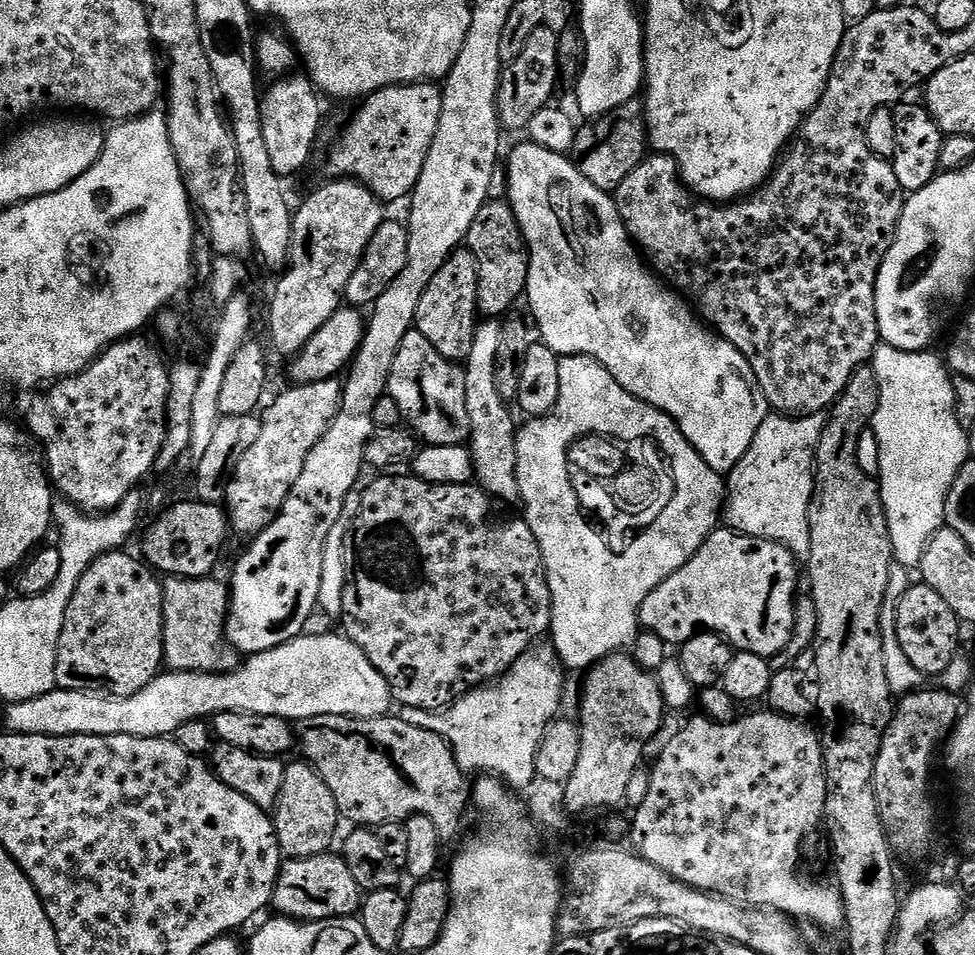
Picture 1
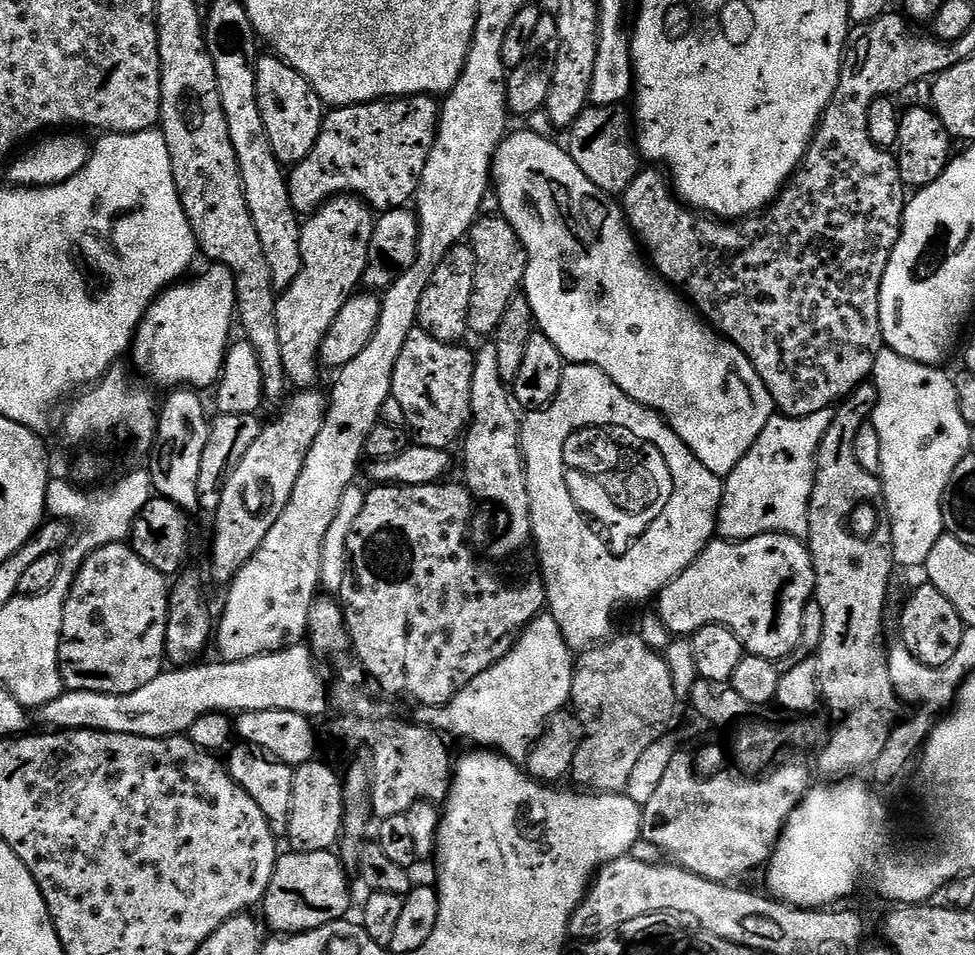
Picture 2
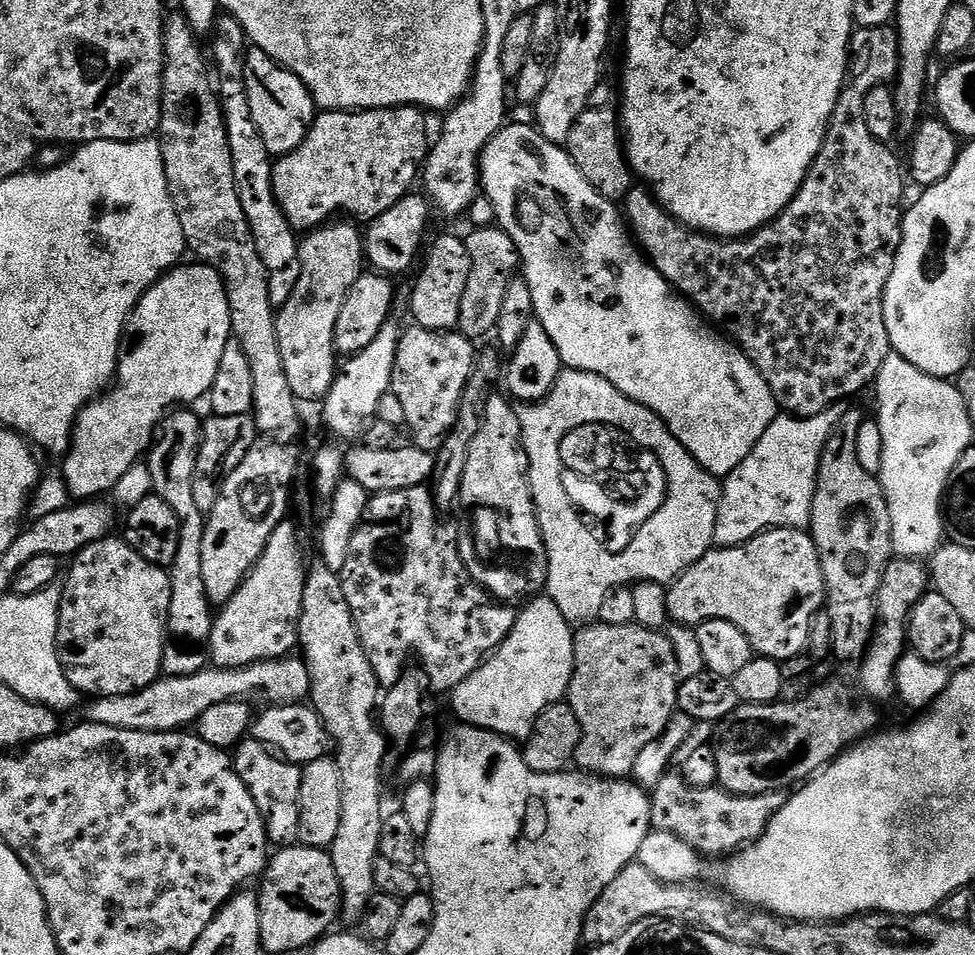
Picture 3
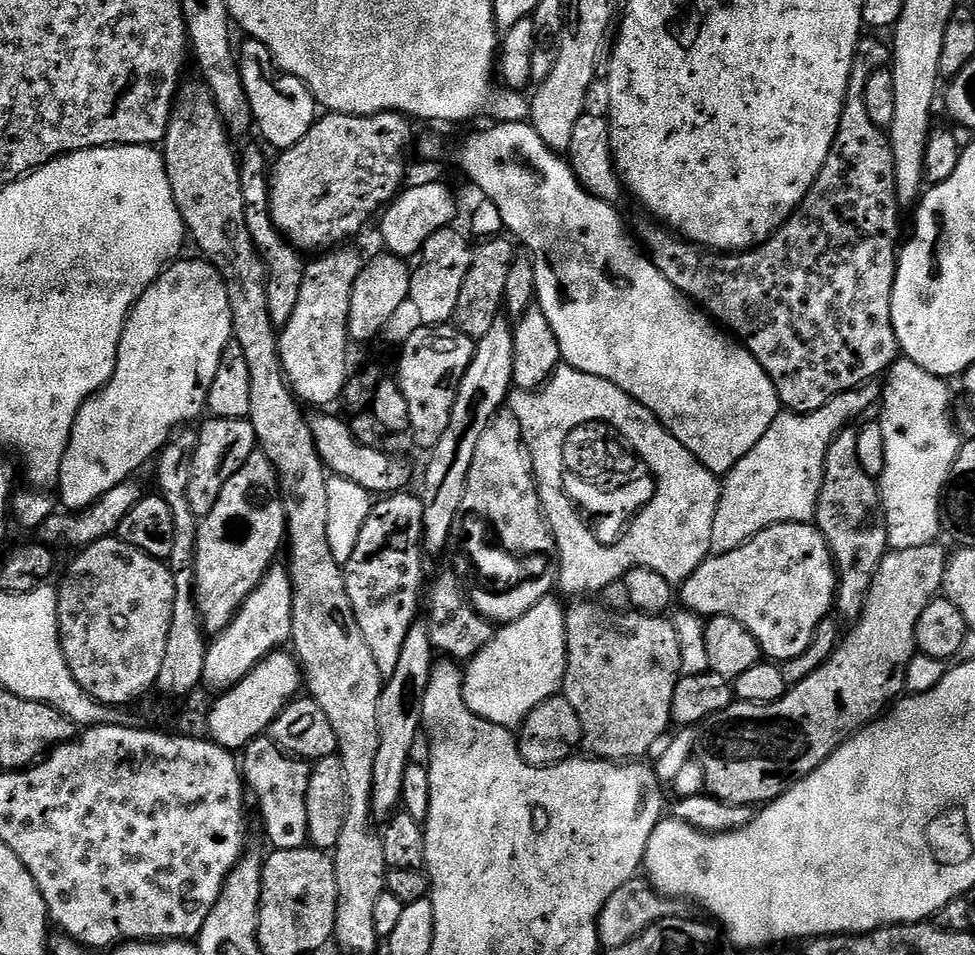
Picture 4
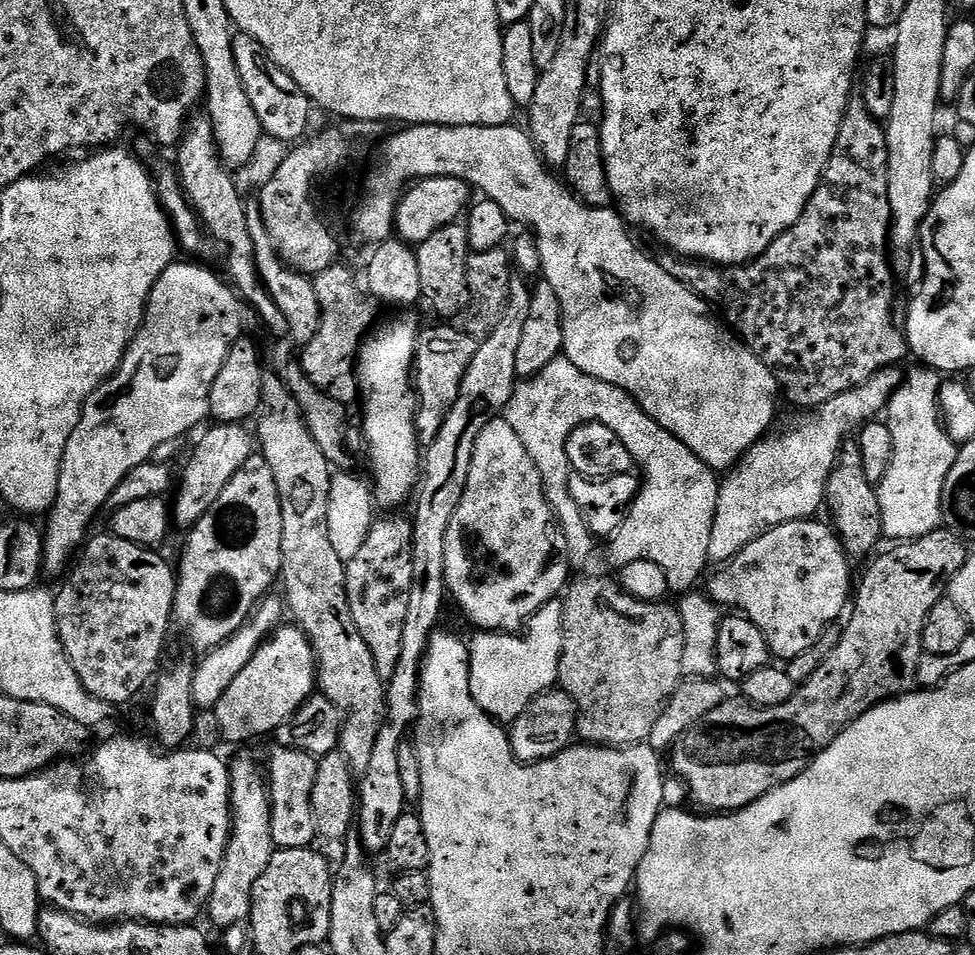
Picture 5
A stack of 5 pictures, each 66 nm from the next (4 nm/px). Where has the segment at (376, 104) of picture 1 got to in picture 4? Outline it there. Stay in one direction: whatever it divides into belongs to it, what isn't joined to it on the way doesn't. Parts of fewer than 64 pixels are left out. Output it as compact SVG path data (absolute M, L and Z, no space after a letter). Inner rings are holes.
M328 112L321 115L313 124L312 128L306 134L306 138L302 138L302 142L298 142L294 146L283 149L279 153L280 156L270 168L268 177L268 189L270 190L270 218L274 222L274 226L285 238L290 241L301 254L320 254L325 250L335 249L337 246L348 242L355 232L360 232L381 210L388 207L397 196L400 195L405 187L404 171L407 170L408 164L404 161L404 155L408 152L408 147L412 144L412 124L413 121L409 117L403 116L400 112L379 112L373 116L347 116L341 112Z

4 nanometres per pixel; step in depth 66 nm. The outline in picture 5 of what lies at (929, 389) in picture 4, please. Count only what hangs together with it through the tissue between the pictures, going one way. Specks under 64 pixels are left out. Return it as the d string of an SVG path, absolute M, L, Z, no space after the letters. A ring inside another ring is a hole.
M916 366L905 375L886 409L886 423L894 440L892 465L878 485L880 526L892 542L921 540L941 527L940 503L946 474L956 461L958 445L947 434L938 403L942 380L933 369Z

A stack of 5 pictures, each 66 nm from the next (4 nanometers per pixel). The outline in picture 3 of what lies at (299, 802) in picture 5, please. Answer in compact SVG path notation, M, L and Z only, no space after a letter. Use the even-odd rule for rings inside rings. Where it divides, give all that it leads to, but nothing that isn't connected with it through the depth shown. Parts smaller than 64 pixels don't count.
M245 738L234 749L234 767L238 778L246 782L250 798L264 819L264 829L269 841L276 846L288 846L298 837L298 822L301 818L299 805L302 794L303 767L292 764L283 756L269 750L265 744L251 738Z

